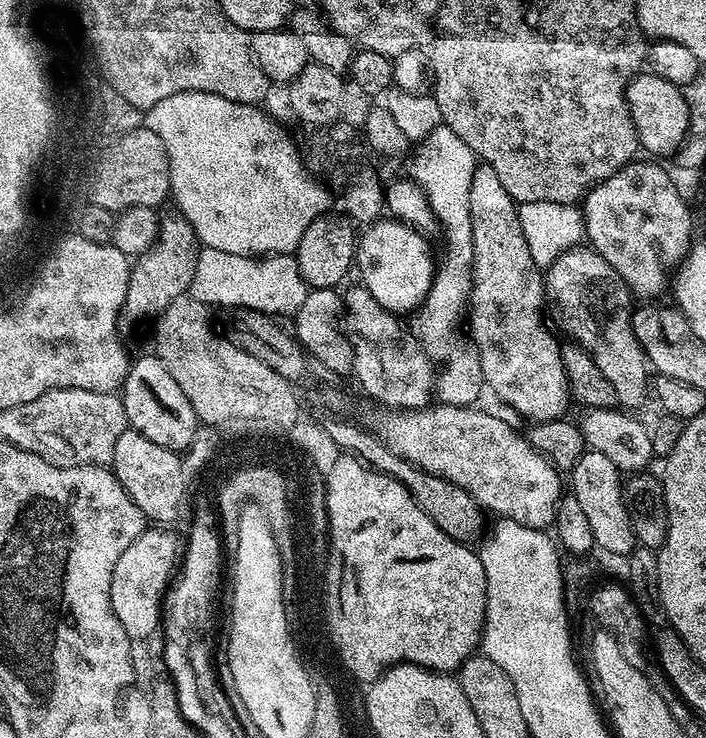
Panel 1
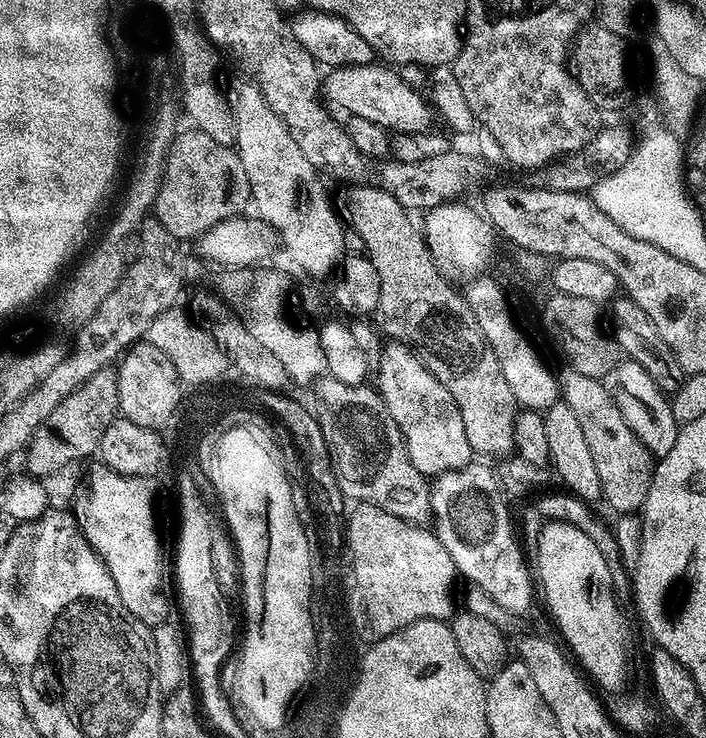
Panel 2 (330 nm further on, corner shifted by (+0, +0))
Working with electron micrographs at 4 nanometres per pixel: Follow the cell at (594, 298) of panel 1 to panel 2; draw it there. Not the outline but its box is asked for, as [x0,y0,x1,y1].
[603,358,678,458]

